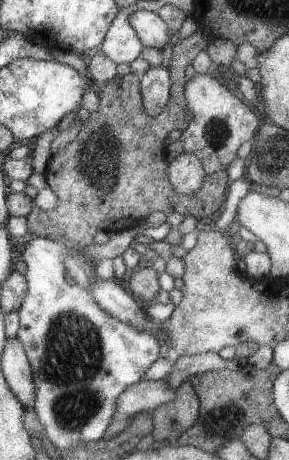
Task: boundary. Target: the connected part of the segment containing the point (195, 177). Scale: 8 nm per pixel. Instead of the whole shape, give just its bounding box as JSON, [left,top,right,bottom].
[170,153,206,195]

